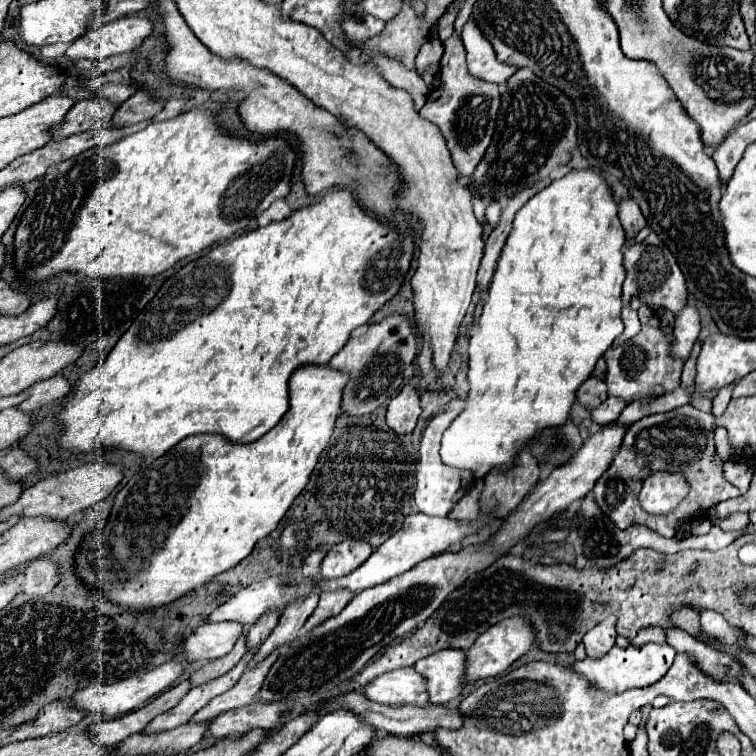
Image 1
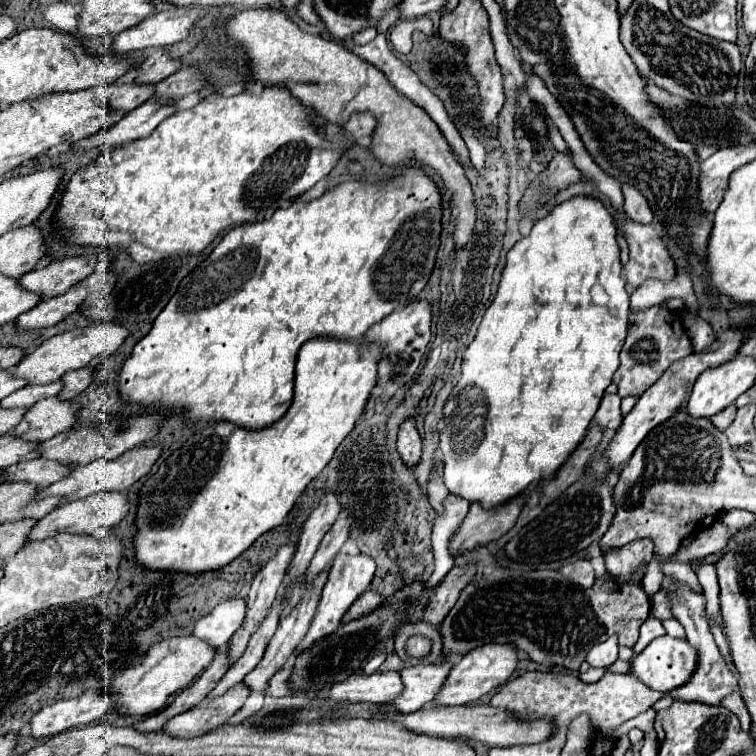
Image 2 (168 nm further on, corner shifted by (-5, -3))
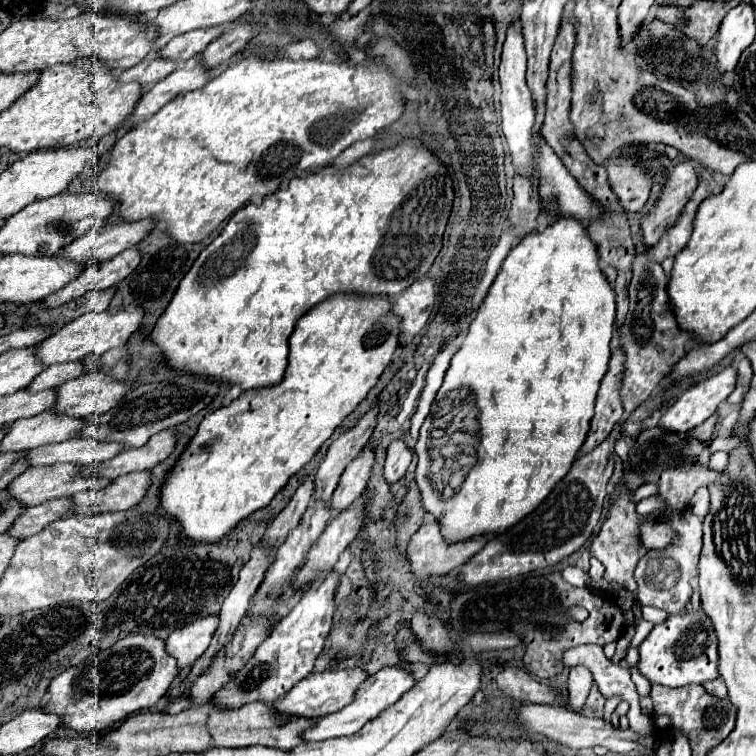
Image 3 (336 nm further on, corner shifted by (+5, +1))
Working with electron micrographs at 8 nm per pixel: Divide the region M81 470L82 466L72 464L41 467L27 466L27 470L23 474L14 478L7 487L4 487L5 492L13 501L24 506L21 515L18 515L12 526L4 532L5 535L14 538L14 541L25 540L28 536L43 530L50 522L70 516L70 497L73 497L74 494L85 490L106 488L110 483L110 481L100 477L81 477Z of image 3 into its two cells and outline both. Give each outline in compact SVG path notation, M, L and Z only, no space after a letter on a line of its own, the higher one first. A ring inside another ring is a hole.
M64 464L54 466L27 466L27 470L14 478L7 487L4 487L5 492L13 501L18 502L24 507L38 506L49 500L56 500L58 498L73 497L74 494L84 492L85 490L106 488L110 481L106 481L100 477L81 477L80 472L82 466Z
M70 497L49 500L38 506L24 507L21 515L14 519L12 526L4 533L14 538L14 541L21 541L40 532L58 518L70 516Z

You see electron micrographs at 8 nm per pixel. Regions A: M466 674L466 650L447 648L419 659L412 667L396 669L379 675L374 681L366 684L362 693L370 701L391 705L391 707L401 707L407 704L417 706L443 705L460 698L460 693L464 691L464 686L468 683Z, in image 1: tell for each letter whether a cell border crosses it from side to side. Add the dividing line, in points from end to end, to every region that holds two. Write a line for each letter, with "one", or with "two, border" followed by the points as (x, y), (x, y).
A: two, border (413, 665), (426, 680), (426, 693), (431, 703)

